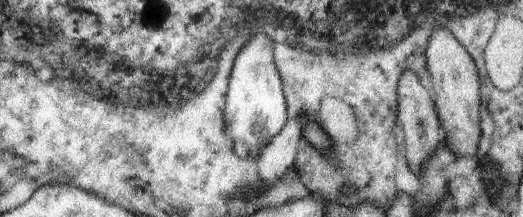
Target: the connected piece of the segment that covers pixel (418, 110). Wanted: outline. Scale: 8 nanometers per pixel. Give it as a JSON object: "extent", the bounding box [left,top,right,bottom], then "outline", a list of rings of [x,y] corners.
{"extent":[396,70,444,177],"outline":[[[403,70],[396,87],[396,120],[401,126],[402,150],[408,170],[415,177],[421,173],[424,161],[434,152],[434,148],[441,145],[444,140],[440,123],[428,99],[426,90],[419,80],[409,70]]]}

